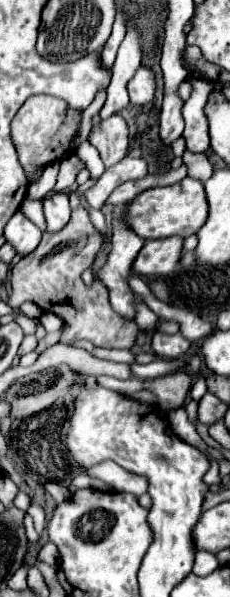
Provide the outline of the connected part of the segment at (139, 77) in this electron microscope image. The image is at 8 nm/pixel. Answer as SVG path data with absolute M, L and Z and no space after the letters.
M138 69L136 75L126 85L130 103L134 107L146 107L154 99L154 87L156 87L154 75L148 69Z

